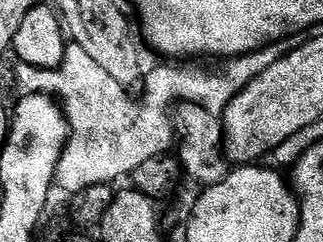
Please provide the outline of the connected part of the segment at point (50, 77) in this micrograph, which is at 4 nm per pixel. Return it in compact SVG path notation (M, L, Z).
M293 38L276 40L257 52L226 59L225 72L207 72L203 68L157 68L148 73L145 104L128 96L126 85L115 82L95 58L90 58L83 46L66 43L65 60L59 68L18 67L17 80L25 94L52 94L63 105L69 122L69 141L57 163L56 183L72 194L87 186L113 184L120 176L132 177L133 171L147 158L164 156L175 144L175 129L171 109L175 102L198 104L220 117L225 107L235 99L263 70L275 66L279 58L291 54L298 41Z

